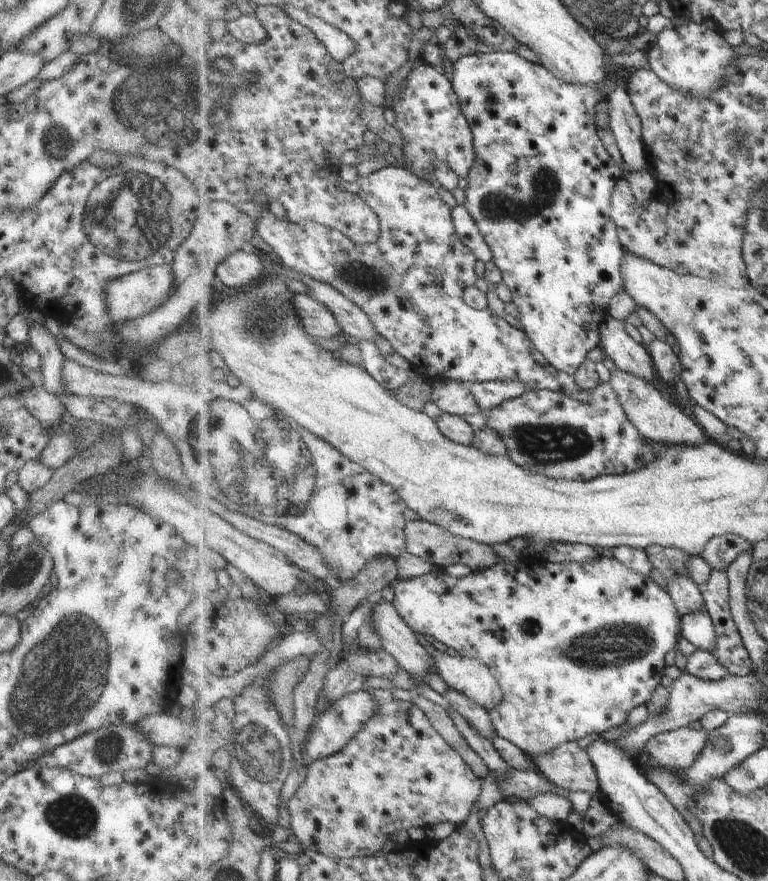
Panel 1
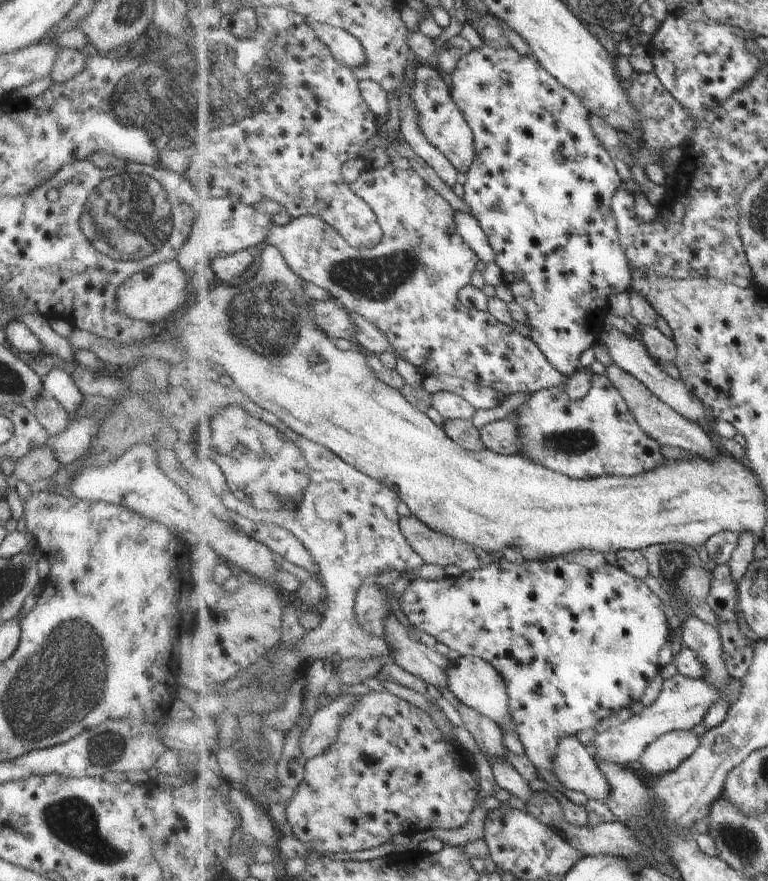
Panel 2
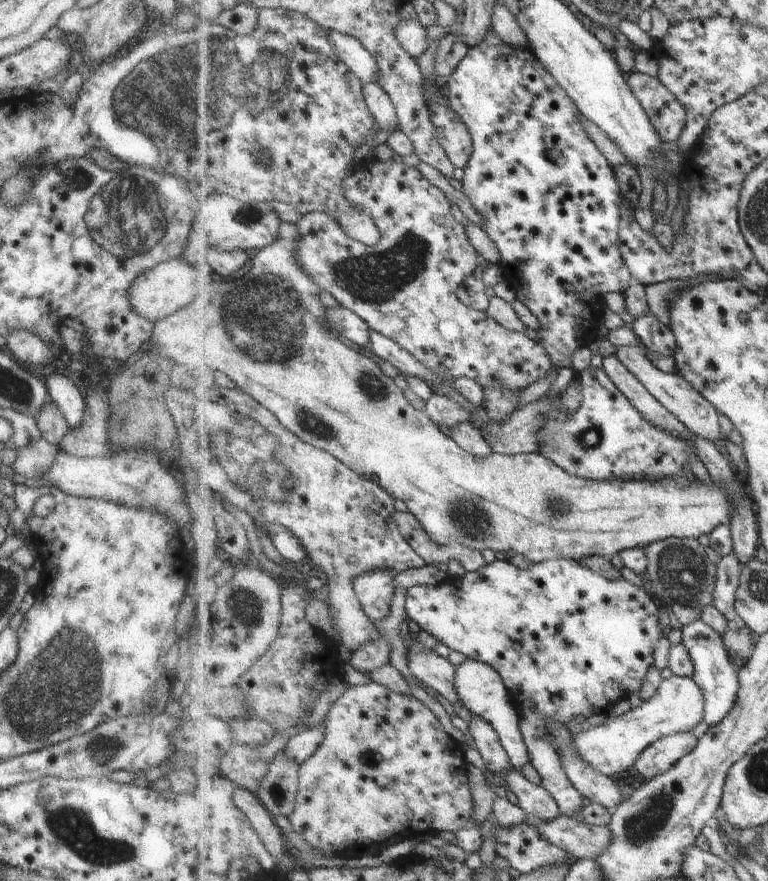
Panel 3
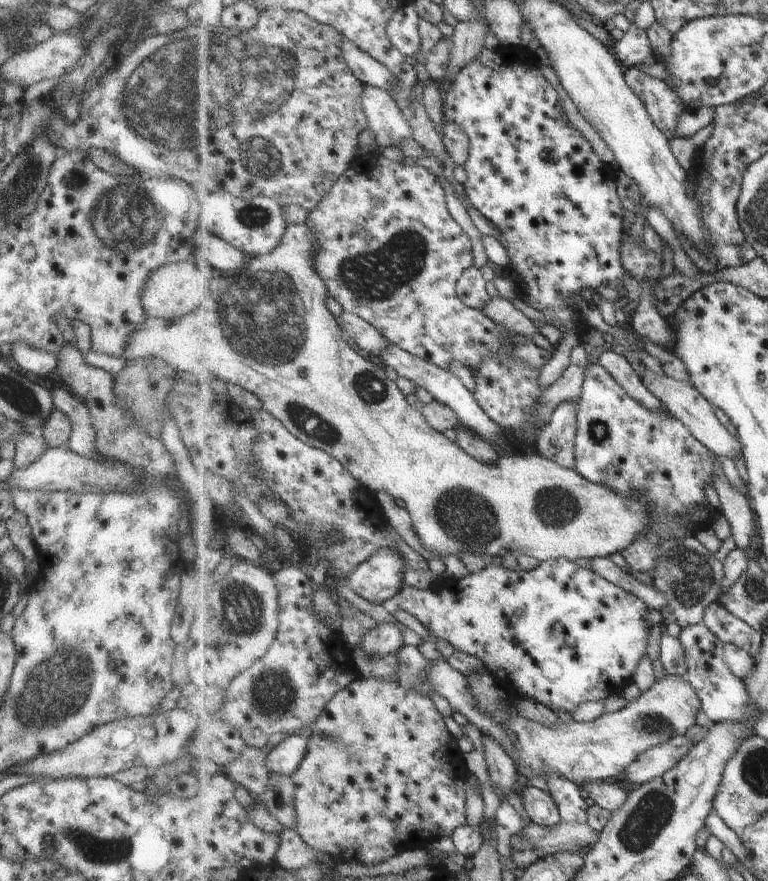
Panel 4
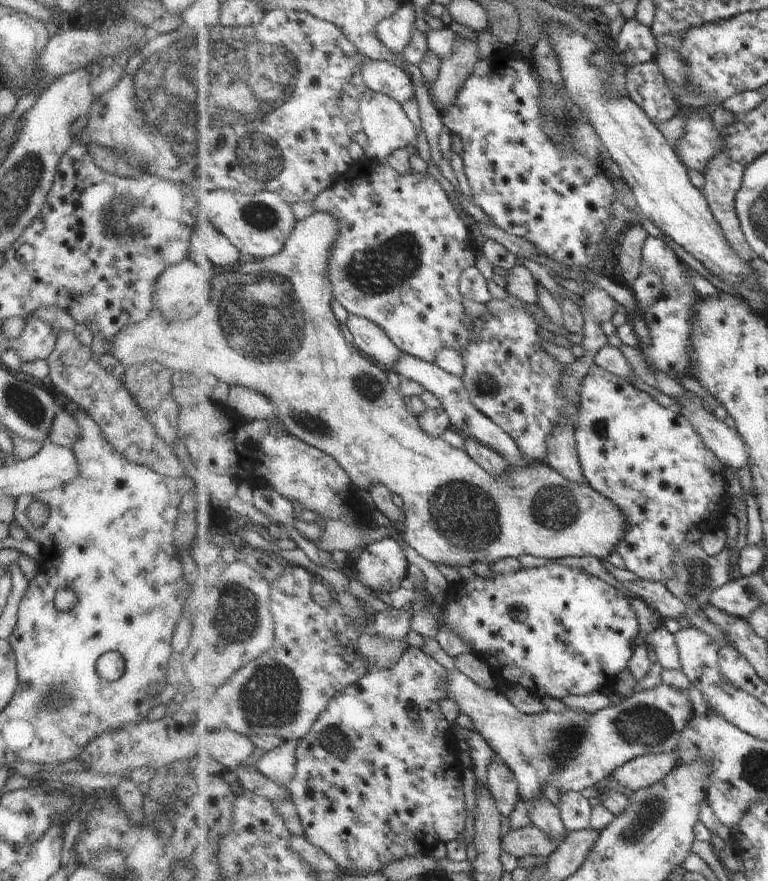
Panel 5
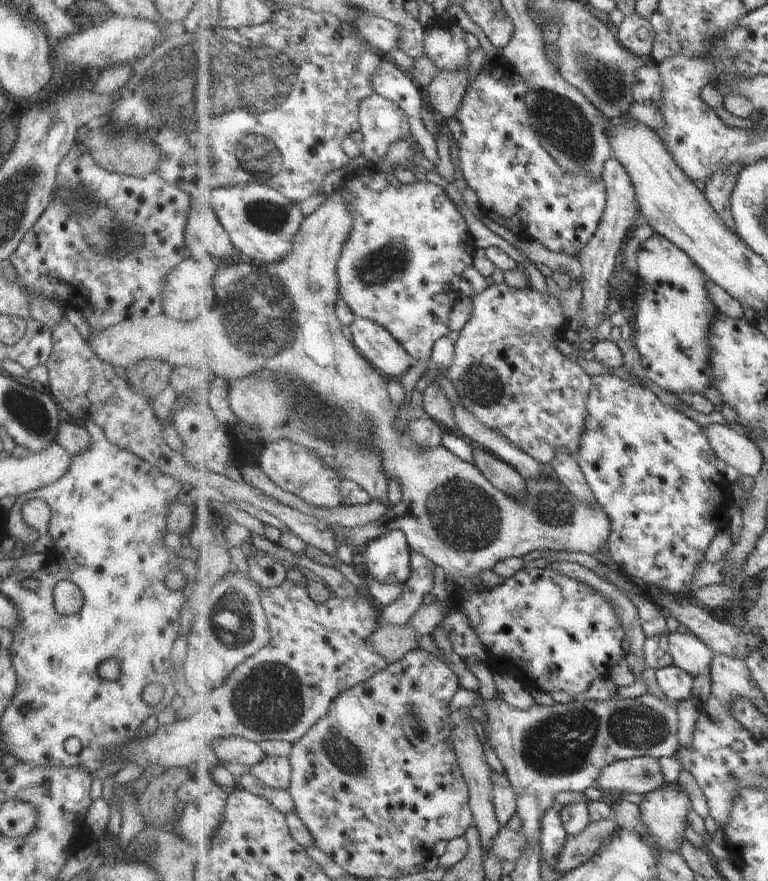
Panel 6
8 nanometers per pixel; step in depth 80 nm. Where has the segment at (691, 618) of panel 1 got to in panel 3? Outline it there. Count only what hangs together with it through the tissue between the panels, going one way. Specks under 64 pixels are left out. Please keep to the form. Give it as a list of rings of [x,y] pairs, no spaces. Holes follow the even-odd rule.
[[[702,619],[684,626],[681,631],[682,643],[687,648],[695,666],[695,674],[691,678],[703,690],[703,696],[705,696],[705,722],[709,727],[716,726],[729,716],[729,712],[737,704],[741,686],[739,672],[731,662],[722,636],[707,626]]]

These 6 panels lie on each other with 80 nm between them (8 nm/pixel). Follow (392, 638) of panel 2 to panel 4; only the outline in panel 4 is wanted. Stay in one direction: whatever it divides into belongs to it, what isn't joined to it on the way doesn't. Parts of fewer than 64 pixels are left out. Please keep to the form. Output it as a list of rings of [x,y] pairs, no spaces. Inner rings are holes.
[[[443,659],[433,660],[431,664],[426,676],[432,688],[447,699],[454,711],[475,725],[481,734],[491,736],[503,744],[521,773],[522,783],[533,775],[544,778],[547,771],[559,771],[579,787],[588,781],[619,776],[651,748],[668,743],[675,736],[687,734],[698,724],[698,713],[702,710],[701,700],[693,686],[681,676],[668,675],[659,678],[651,691],[641,692],[636,700],[629,702],[623,709],[603,714],[593,721],[560,721],[553,727],[517,714],[510,715],[505,723],[497,723],[473,701],[469,684],[461,672]]]

